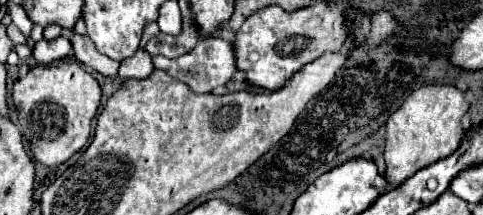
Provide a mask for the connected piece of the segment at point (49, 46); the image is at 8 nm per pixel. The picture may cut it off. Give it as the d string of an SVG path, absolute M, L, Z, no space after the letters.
M60 35L60 37L52 39L52 41L46 41L46 39L38 41L38 43L34 45L34 53L32 53L32 55L34 55L34 59L36 59L38 63L48 65L48 63L52 63L52 61L56 61L56 59L68 57L70 53L72 53L70 39L64 37L64 35Z

